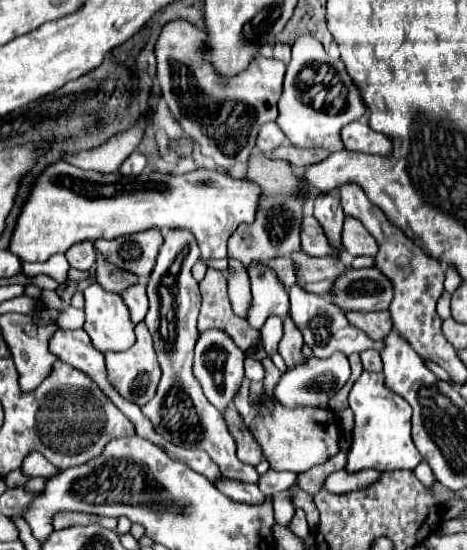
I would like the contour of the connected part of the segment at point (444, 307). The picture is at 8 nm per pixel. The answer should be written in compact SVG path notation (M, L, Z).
M444 290L442 296L438 299L436 310L439 317L444 321L451 317L451 295Z

